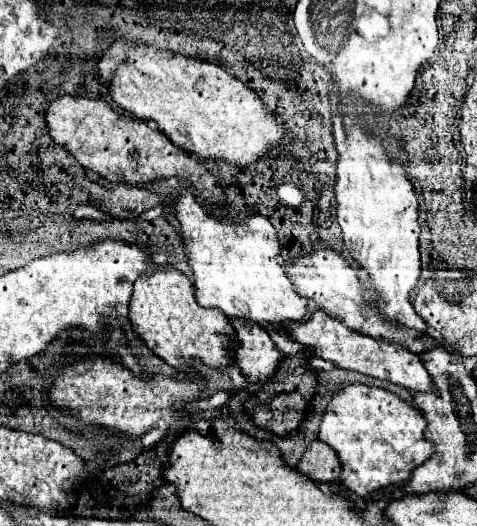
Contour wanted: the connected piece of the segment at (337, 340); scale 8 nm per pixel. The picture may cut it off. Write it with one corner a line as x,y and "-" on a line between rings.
316,311
306,323
288,323
286,331
298,343
310,347
316,357
330,359
342,369
352,369
352,371
358,371
358,373
364,373
376,379
384,379
408,391
436,391
436,385
432,383
432,377
428,375
418,355
414,355
412,351
396,343
384,343
372,337
360,335
358,331
352,331
350,327
346,327
340,319
334,319
322,311

